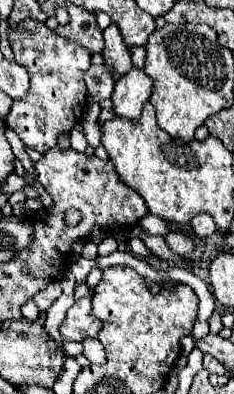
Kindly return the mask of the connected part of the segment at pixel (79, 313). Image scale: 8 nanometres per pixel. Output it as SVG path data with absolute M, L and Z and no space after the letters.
M91 294L77 300L65 314L65 320L59 328L65 340L83 340L83 338L97 338L101 322L91 312Z

